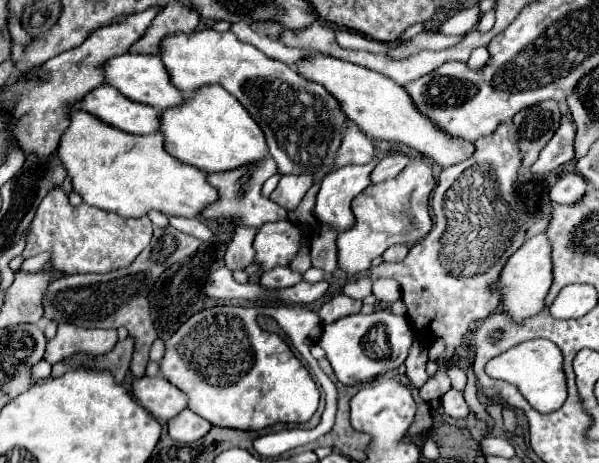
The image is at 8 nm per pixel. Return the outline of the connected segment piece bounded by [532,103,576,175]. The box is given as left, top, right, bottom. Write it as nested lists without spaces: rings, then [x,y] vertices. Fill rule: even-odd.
[[[560,103],[560,107],[562,107],[560,125],[558,125],[554,137],[542,149],[538,161],[532,165],[532,173],[536,173],[536,175],[546,175],[552,169],[560,167],[562,163],[566,163],[566,161],[570,161],[574,157],[576,123],[572,121],[572,115],[570,115],[568,107],[564,103]]]

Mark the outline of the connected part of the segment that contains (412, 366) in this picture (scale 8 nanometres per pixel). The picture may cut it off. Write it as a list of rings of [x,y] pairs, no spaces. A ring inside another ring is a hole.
[[[416,339],[414,347],[412,347],[412,351],[404,363],[406,365],[406,377],[408,377],[410,385],[416,389],[420,389],[428,381],[426,361],[428,361],[428,345],[420,343],[420,339]]]

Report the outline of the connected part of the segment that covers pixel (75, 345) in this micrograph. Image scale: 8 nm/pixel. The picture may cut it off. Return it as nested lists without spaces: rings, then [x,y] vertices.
[[[60,323],[58,333],[52,341],[48,341],[44,359],[54,365],[76,351],[84,351],[90,355],[102,355],[110,351],[118,341],[116,331],[110,329],[84,329],[74,323]]]

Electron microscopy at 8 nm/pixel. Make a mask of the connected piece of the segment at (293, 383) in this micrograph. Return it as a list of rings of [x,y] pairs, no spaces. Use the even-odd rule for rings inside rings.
[[[218,305],[218,307],[212,307],[212,309],[202,309],[200,313],[192,315],[186,323],[182,323],[180,329],[166,341],[166,355],[164,355],[162,363],[160,363],[162,375],[172,385],[176,385],[178,389],[182,389],[188,395],[188,407],[196,415],[208,419],[212,425],[230,427],[230,429],[248,429],[248,431],[266,429],[266,427],[272,427],[276,423],[292,423],[292,425],[298,425],[298,423],[306,423],[316,413],[316,409],[318,409],[320,393],[318,393],[316,383],[312,381],[312,377],[306,371],[306,367],[300,363],[300,359],[296,359],[296,355],[292,353],[292,349],[288,347],[288,343],[278,333],[270,333],[270,331],[264,331],[264,329],[258,327],[258,323],[254,319],[256,319],[256,315],[260,315],[260,309],[268,309],[268,307],[262,307],[262,305],[254,305],[254,307],[226,307],[226,305]]]

